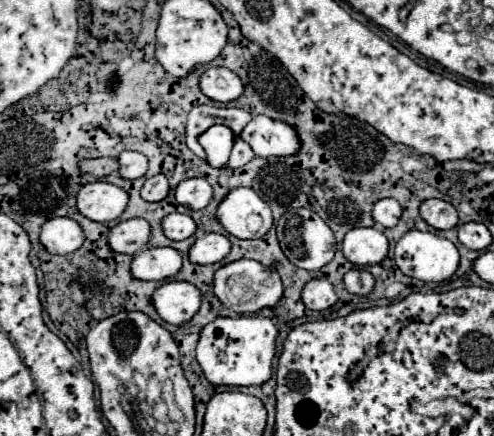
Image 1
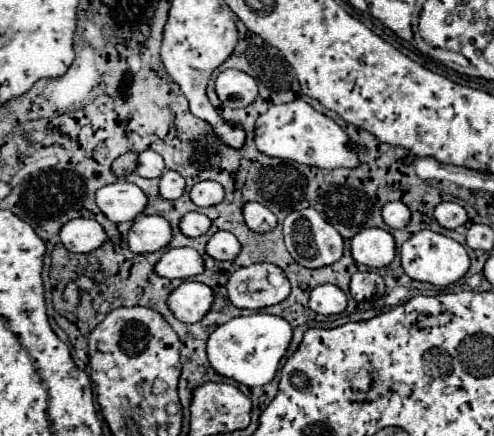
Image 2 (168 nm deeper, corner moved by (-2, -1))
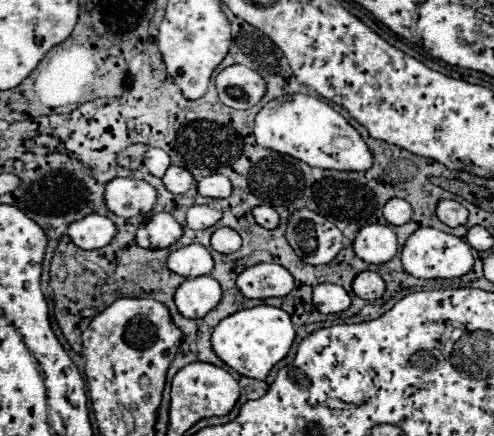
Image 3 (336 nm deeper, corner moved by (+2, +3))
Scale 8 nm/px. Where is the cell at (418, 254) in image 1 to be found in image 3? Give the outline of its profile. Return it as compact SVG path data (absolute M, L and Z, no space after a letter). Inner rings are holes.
M418 228L402 248L402 264L414 278L458 278L472 270L474 256L468 242L436 228Z

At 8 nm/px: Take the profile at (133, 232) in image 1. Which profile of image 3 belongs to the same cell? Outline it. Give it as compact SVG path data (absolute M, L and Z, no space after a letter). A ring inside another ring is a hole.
M168 212L152 214L138 228L136 244L142 248L170 248L182 236L182 224Z

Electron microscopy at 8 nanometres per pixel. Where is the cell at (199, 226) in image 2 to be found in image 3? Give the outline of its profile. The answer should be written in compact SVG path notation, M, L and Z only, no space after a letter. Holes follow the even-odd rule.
M192 206L188 210L188 226L192 230L202 230L214 226L222 218L222 212L210 206Z

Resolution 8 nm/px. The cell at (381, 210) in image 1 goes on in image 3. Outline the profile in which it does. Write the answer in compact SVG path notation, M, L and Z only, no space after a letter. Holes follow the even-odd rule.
M392 198L392 200L388 200L386 206L384 206L384 218L386 218L388 224L392 224L392 226L406 224L406 222L410 222L410 218L412 218L412 206L410 206L406 200Z

